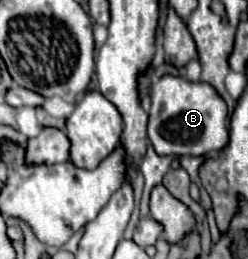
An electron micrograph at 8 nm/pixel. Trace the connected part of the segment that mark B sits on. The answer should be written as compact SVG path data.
M164 75L150 87L148 139L158 155L208 155L228 143L228 109L208 83L190 83L182 77Z

